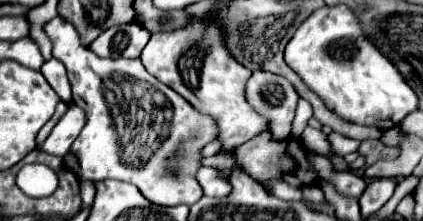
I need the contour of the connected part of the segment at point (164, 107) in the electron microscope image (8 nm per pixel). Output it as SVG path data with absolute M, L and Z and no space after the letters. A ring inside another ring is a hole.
M55 17L45 25L53 48L52 56L67 67L73 103L87 111L87 125L71 145L71 153L79 159L81 181L119 179L139 187L139 191L155 205L193 205L203 197L203 189L195 175L201 167L201 151L217 139L217 123L213 117L199 113L179 93L175 99L145 99L143 85L129 69L129 61L113 61L115 73L105 75L105 59L79 43L75 27L63 17ZM167 167L177 167L177 175L167 175Z

